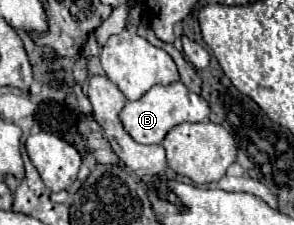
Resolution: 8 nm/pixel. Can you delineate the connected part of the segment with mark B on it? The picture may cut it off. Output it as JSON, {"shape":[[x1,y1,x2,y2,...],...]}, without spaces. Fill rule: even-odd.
{"shape":[[181,80,169,86,153,86,143,98,135,102,127,102,121,110,123,128,131,134,131,138,139,144,161,144,167,132,183,122,205,122,211,114,207,100,195,92,191,92]]}

